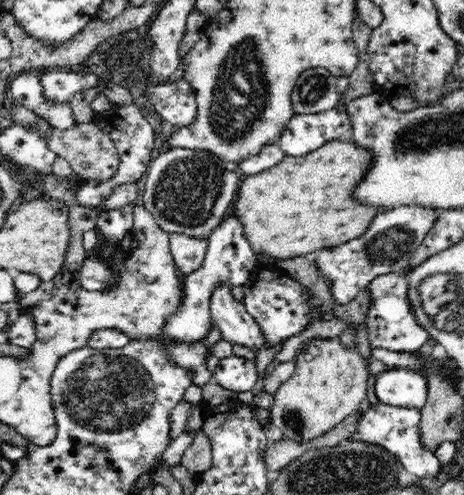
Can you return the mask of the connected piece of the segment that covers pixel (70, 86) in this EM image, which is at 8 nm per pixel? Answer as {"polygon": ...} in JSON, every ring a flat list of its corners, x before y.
{"polygon":[[48,69,39,72,41,86,47,102,69,102,73,94,92,88,99,82,94,73,81,74,77,71,55,71]]}

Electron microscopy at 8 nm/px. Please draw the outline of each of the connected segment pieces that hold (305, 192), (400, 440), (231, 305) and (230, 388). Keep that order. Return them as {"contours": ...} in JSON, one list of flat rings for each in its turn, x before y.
{"contours":[[[338,139,304,156,286,155,264,172,248,175,240,182,238,198,230,211,242,221,254,256,294,258,362,236,380,210,354,200,354,188,366,176,370,164,370,150]],[[379,403,372,408,364,407,352,440,356,438,368,444,382,446,382,449,386,449,397,458,400,467,418,478,436,478,443,464,439,462,435,452,423,445,419,433,420,419,421,409,418,408,395,407,384,403]],[[220,284,214,288,210,298,210,310,222,339,234,345,240,344,251,351,268,348,269,342,264,337,259,323,246,310,242,301,234,299,229,284]],[[234,355,224,358,214,370,213,378,222,388,226,389,226,392,238,394,252,391,253,395,258,393,254,389,258,373,255,362,250,360]]]}

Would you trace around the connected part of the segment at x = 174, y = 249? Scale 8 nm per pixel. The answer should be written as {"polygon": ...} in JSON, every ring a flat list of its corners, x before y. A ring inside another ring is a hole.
{"polygon":[[170,233,169,247,176,268,182,276,202,266,209,241,184,234]]}

